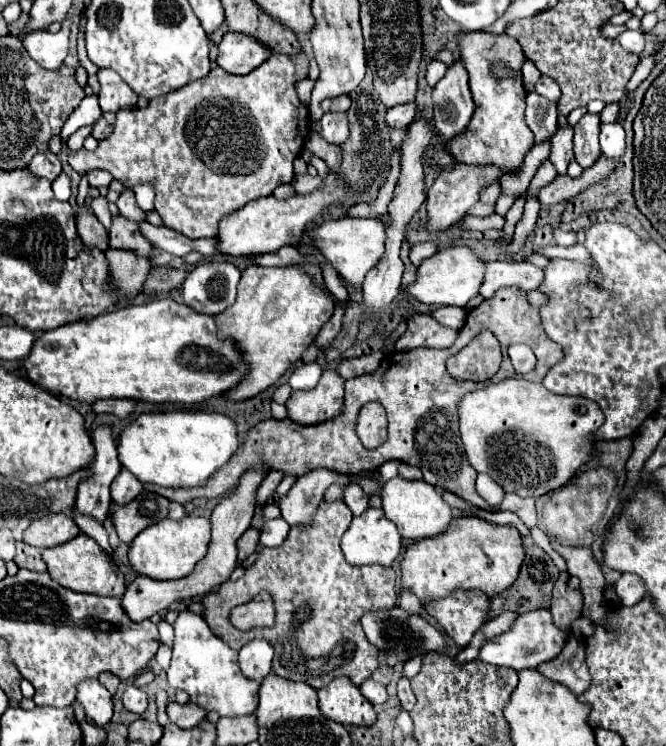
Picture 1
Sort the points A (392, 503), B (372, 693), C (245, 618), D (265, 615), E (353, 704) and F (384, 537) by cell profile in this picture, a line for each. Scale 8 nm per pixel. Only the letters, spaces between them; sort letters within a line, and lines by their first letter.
A
B
C D
E
F

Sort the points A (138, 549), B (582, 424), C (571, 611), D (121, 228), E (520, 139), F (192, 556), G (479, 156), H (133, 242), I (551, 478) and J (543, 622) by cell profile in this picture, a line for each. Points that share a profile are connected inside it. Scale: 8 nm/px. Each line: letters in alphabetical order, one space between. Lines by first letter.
A F
B I
C
D H
E G
J

